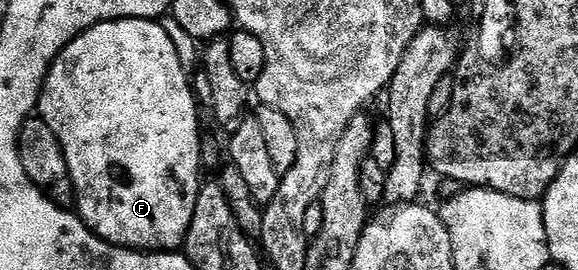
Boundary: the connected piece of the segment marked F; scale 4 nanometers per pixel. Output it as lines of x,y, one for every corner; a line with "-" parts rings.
104,20
82,32
77,39
69,42
65,50
51,64
49,74
43,83
43,93
37,109
38,119
47,123
49,130
57,134
61,150
65,150
65,162
69,162
69,174
75,187
77,215
96,236
116,244
118,248
133,248
140,252
173,252
182,249
187,238
189,222
193,222
193,210
197,206
197,194
201,187
201,135
199,136
200,105
193,87
192,77
181,66
173,41
153,20

